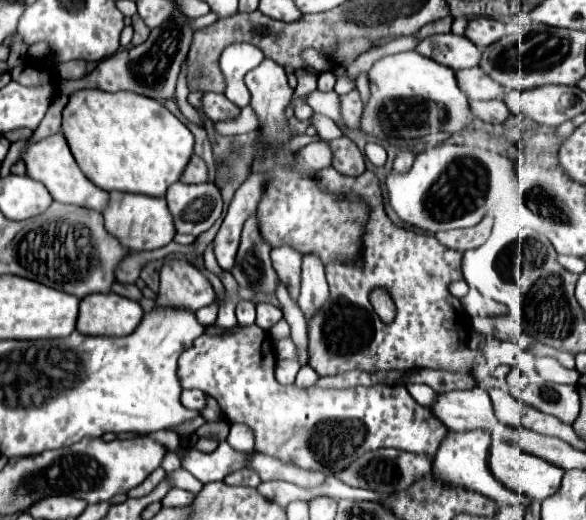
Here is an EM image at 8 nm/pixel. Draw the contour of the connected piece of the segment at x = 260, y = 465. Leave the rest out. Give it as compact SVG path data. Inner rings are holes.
M255 453L251 459L251 469L255 469L263 481L271 481L271 479L283 479L283 481L291 481L297 485L305 485L305 487L313 487L323 483L325 475L321 471L309 471L309 469L301 469L297 465L291 463L283 463L277 457L271 455L261 455Z

